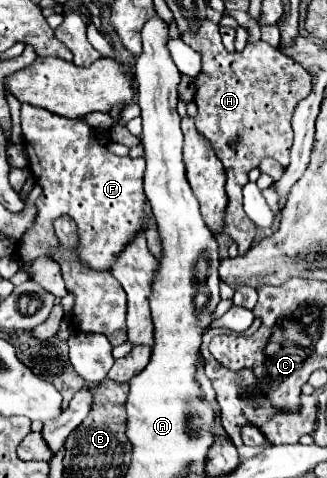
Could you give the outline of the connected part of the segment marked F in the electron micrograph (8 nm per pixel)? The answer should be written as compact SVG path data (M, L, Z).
M21 105L21 129L23 129L23 143L29 157L29 169L33 177L41 183L43 195L37 199L37 221L33 227L25 231L25 235L19 241L17 255L23 263L31 263L39 255L49 255L49 249L57 245L55 233L53 233L53 221L61 215L69 215L77 227L79 227L79 257L85 265L93 269L107 269L115 263L117 255L131 243L131 239L137 233L143 233L147 227L145 217L145 193L143 193L143 171L145 171L145 159L131 159L131 157L119 157L107 149L107 145L99 143L95 137L95 129L89 127L83 119L65 119L59 115L53 115L45 109Z

